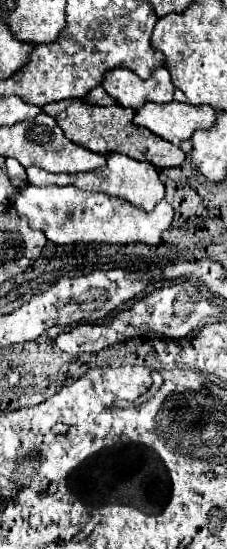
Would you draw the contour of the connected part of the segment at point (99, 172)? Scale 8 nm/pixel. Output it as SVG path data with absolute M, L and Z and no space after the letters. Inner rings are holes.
M111 154L107 156L107 166L91 170L91 172L79 172L79 174L51 174L41 170L39 166L27 168L29 182L35 186L77 186L87 192L105 192L115 198L123 198L135 206L141 206L145 210L153 210L165 196L165 186L155 170L155 166L149 166L147 162L133 162L131 158L125 158L123 154Z

